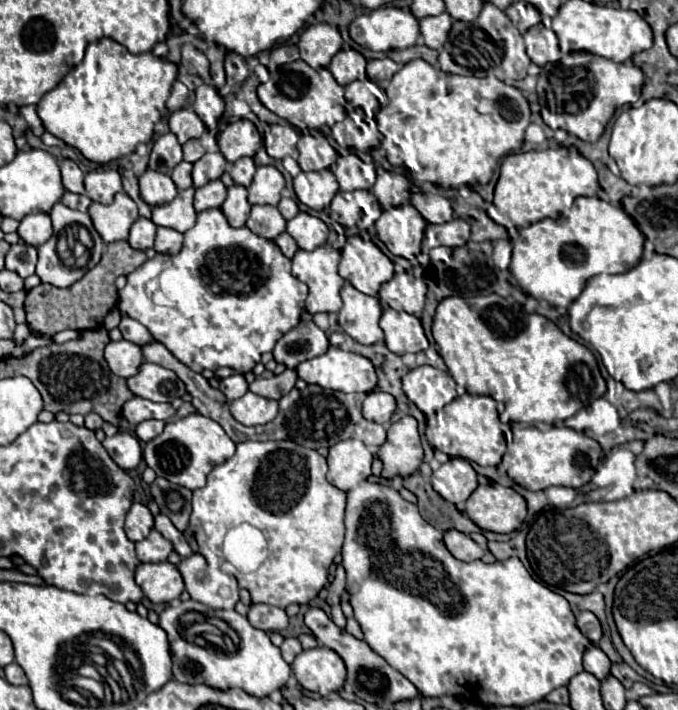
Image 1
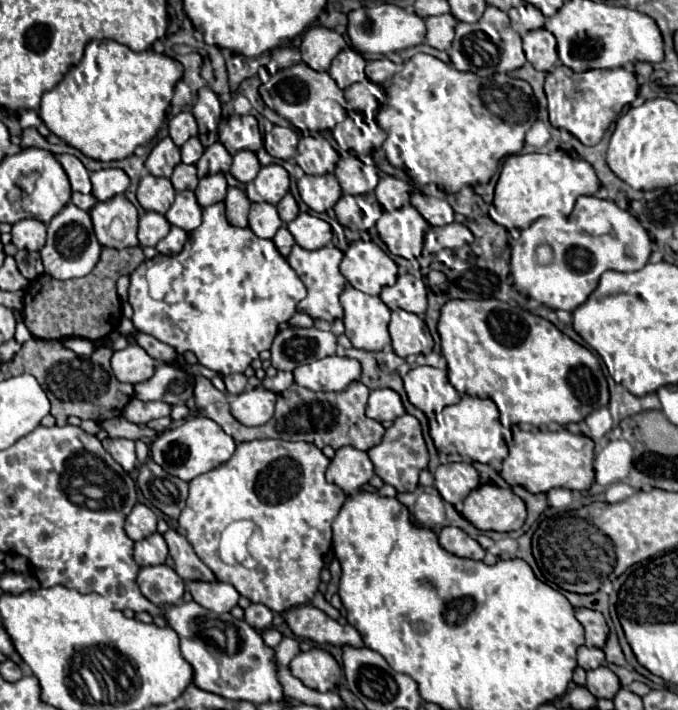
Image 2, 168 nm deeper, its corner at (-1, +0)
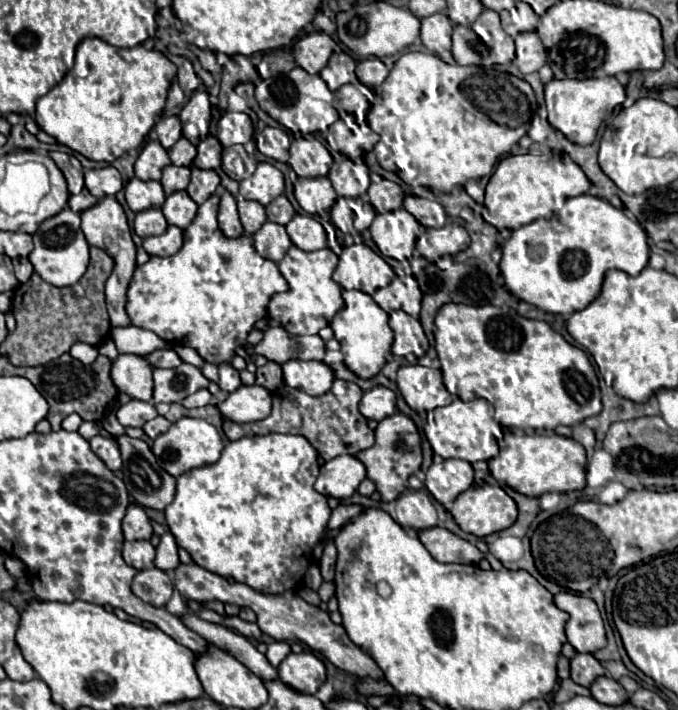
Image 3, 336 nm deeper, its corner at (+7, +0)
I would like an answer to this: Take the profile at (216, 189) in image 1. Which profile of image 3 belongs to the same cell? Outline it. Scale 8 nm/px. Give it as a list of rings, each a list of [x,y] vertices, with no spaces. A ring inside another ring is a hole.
[[[191,166],[191,182],[187,186],[187,194],[197,202],[203,204],[219,186],[219,176],[215,170],[199,170]]]

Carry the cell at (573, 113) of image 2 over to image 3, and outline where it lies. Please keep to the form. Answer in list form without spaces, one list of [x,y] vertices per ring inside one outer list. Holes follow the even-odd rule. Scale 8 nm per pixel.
[[[615,76],[609,78],[587,78],[587,80],[551,80],[545,84],[545,102],[549,112],[549,124],[561,130],[571,142],[579,146],[593,144],[597,130],[607,114],[613,112],[617,104],[625,102],[625,88]]]

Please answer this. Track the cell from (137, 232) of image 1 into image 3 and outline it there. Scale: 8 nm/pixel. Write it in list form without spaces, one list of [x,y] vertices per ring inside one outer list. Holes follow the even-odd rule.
[[[149,208],[149,210],[139,212],[139,214],[135,216],[135,224],[133,224],[137,236],[141,236],[141,238],[159,236],[159,234],[163,234],[163,232],[167,230],[167,226],[169,226],[169,224],[167,224],[163,212],[157,210],[157,208]]]

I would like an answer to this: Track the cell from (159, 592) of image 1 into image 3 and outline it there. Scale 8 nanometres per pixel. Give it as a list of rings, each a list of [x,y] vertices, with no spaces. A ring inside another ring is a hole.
[[[159,568],[141,570],[141,572],[137,572],[137,576],[131,582],[131,592],[139,600],[159,608],[159,606],[165,606],[167,600],[171,598],[173,582],[171,582],[169,574]]]

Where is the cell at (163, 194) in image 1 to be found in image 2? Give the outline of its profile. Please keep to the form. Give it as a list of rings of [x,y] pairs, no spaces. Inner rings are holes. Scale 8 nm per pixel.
[[[147,174],[139,182],[137,200],[145,210],[165,214],[175,200],[175,188],[167,178],[155,178],[153,174]]]

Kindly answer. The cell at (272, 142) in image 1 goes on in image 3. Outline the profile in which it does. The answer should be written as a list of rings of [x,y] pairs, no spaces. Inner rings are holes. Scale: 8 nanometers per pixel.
[[[267,126],[265,130],[256,132],[254,138],[259,152],[265,154],[267,158],[273,158],[277,162],[289,160],[291,138],[284,128]]]

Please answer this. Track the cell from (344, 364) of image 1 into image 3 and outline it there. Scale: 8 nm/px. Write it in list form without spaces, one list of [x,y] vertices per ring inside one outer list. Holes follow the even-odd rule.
[[[291,360],[283,364],[283,382],[289,388],[303,390],[311,396],[325,394],[333,384],[333,372],[323,362],[299,362]]]

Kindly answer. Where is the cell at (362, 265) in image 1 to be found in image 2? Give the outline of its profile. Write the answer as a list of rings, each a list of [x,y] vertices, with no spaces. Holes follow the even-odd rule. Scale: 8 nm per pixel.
[[[351,242],[341,260],[341,274],[347,282],[365,292],[379,294],[383,286],[397,280],[397,264],[375,242]]]

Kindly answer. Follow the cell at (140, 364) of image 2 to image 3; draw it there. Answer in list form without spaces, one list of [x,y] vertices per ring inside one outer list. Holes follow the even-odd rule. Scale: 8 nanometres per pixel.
[[[121,354],[111,368],[111,378],[119,392],[151,402],[153,398],[153,368],[151,364],[135,354]]]

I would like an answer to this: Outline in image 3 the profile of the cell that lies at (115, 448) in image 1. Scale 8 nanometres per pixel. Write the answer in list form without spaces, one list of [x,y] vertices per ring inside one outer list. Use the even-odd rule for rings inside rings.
[[[93,436],[89,440],[91,450],[105,462],[105,466],[113,472],[117,472],[121,468],[121,454],[119,454],[119,446],[115,442],[115,438],[103,438],[103,436]]]

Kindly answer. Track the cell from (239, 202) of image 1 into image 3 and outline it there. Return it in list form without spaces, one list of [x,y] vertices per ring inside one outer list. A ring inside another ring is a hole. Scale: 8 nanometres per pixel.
[[[223,190],[221,192],[221,206],[219,206],[219,228],[227,238],[239,238],[243,234],[243,226],[237,214],[235,198]]]

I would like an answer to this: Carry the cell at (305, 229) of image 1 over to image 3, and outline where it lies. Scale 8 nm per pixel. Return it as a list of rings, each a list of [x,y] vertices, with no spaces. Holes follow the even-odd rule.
[[[295,214],[295,218],[285,226],[291,242],[301,250],[321,250],[327,246],[327,232],[325,228],[313,218],[305,214]]]

